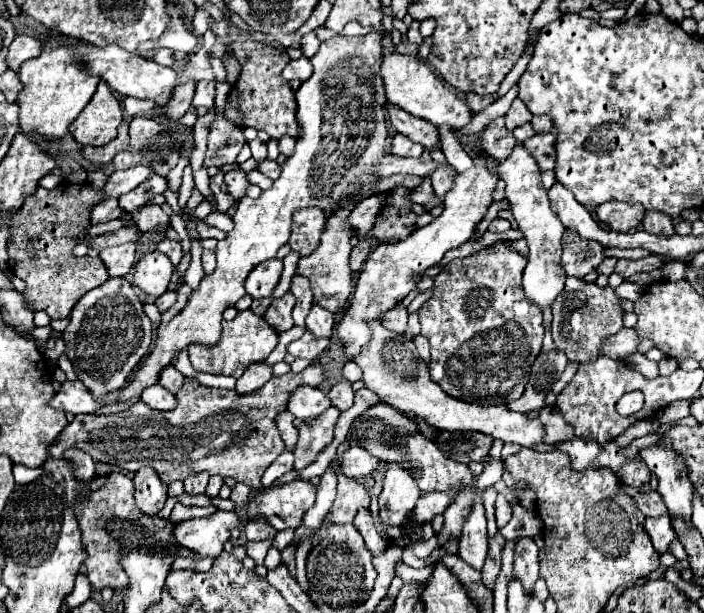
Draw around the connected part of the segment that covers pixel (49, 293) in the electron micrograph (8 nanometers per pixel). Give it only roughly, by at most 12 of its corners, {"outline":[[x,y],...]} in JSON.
{"outline":[[153,175],[37,187],[9,213],[9,269],[33,311],[69,317],[109,275],[75,257],[89,207]]}

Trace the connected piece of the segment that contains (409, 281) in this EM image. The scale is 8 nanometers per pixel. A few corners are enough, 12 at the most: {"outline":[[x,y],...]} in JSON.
{"outline":[[475,157],[443,213],[377,245],[333,329],[345,361],[447,251],[471,239],[499,177]]}

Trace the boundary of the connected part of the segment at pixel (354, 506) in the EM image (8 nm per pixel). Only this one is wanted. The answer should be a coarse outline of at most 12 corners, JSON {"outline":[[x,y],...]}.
{"outline":[[337,463],[337,497],[327,523],[351,523],[357,509],[369,507],[361,483],[345,477]]}

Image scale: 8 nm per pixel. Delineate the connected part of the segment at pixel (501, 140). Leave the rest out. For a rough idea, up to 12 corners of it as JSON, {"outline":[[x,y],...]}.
{"outline":[[503,119],[485,127],[483,145],[495,157],[507,157],[515,137]]}

